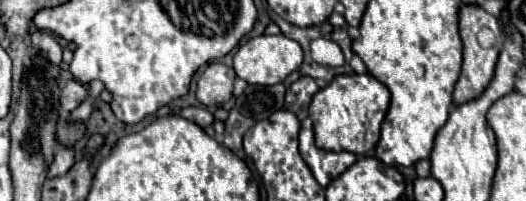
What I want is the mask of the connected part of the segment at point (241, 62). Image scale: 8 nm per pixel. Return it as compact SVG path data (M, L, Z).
M283 34L255 36L249 42L245 42L233 56L233 68L237 76L249 84L261 84L261 86L273 86L273 84L283 82L293 70L301 66L301 62L303 62L301 46Z

